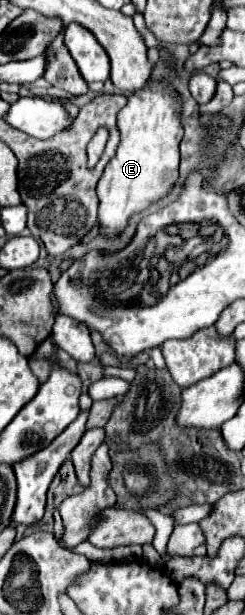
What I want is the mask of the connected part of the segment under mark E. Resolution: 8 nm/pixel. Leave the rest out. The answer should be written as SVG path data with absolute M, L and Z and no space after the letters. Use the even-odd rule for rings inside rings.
M151 80L129 98L127 106L117 116L121 140L97 184L97 224L101 236L117 238L133 214L165 198L179 180L179 142L183 138L183 128L177 118L179 100L163 88L163 84Z

